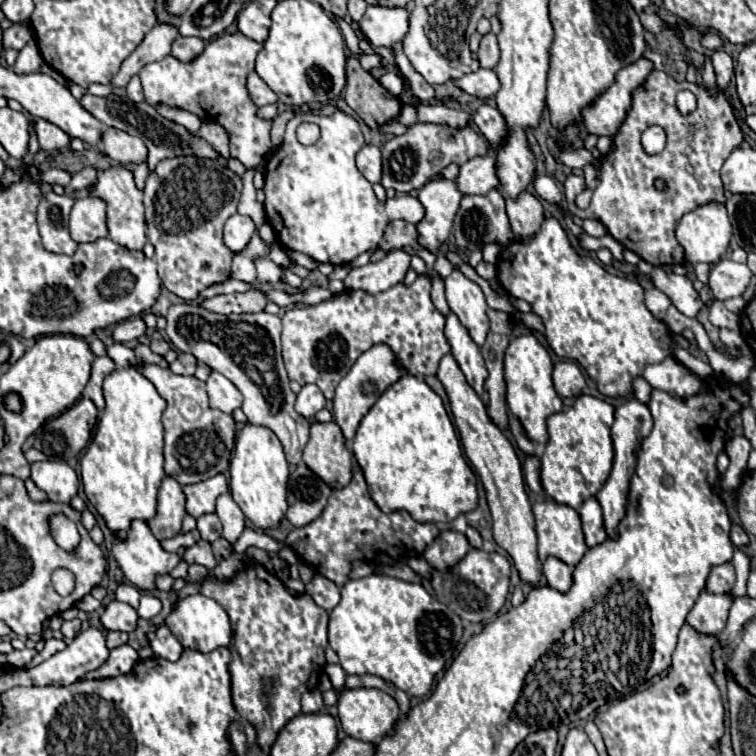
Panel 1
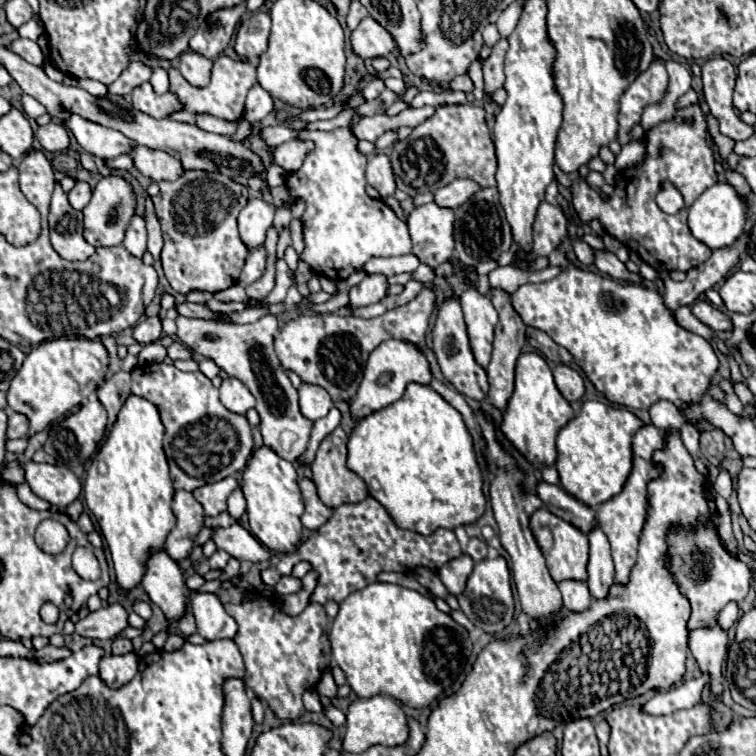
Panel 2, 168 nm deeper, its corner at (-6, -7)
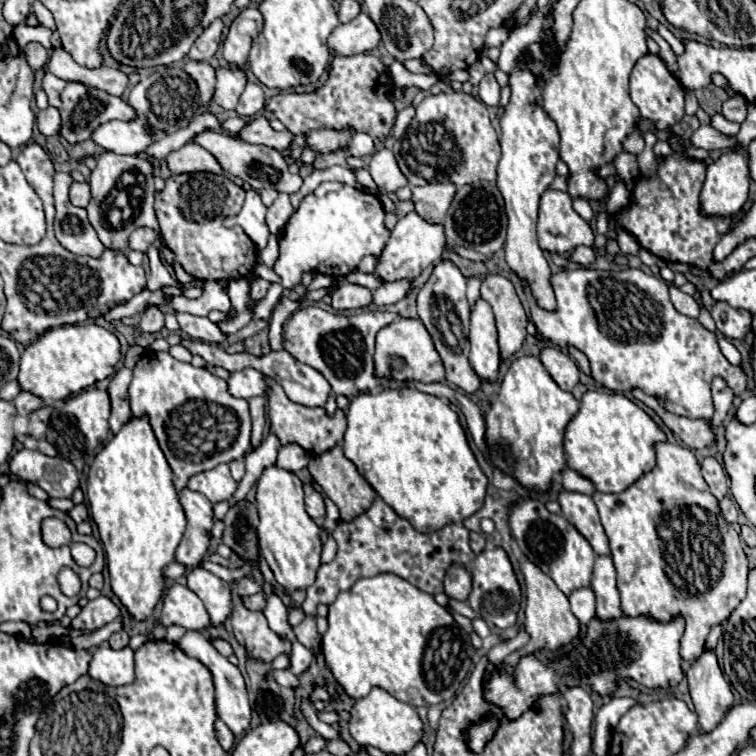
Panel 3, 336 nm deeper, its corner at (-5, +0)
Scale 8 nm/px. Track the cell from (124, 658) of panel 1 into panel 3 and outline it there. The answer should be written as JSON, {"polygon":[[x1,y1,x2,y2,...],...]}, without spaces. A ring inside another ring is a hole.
{"polygon":[[107,644,99,646,89,664,89,676,107,686,131,684,135,680,133,650,129,646,121,650,113,650]]}

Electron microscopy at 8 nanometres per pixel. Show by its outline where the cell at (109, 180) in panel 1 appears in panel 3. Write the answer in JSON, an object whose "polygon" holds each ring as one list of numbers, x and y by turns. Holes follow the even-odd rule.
{"polygon":[[135,228,129,236,129,248,131,250,139,250,145,252,147,246,155,240,155,232,151,232,151,228]]}

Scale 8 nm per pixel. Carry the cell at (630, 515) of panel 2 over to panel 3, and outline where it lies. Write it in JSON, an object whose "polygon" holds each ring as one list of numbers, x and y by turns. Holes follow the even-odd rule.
{"polygon":[[655,442,653,448,657,454,653,470,621,494,593,494,593,500,609,538,623,614,649,616,659,622,681,614,687,622,681,636,681,656,695,660,709,630,725,622,743,600,749,572,747,556,739,534,719,514,717,498,709,492,693,452,669,442]]}

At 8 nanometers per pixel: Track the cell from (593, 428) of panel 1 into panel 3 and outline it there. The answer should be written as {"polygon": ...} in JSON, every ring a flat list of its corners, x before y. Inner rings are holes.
{"polygon":[[585,392,579,412,565,428,567,466,591,480,597,492,623,492,655,466,653,442,657,440,665,440,665,434,627,396]]}

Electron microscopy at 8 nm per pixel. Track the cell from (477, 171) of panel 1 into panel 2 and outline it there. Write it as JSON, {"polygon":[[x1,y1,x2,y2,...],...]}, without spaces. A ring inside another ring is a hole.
{"polygon":[[456,179,452,183,448,183,442,189,434,191,434,203,438,207,448,207,448,209,456,209,462,203,468,201,468,197,472,197,480,187,476,183,472,183,472,179]]}

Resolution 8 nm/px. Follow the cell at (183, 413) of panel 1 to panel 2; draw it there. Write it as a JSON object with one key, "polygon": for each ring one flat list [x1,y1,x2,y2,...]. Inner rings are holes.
{"polygon":[[148,363,144,367,136,367,132,371,132,393,138,397,144,397,152,405,156,405,160,419,166,427,164,431,164,453,170,465,170,475,174,481,174,489,184,489,184,491,194,491,206,483,220,481,228,475,234,475,242,471,252,455,252,431,246,415,238,415,228,411,220,399,218,399,218,389,212,385,212,381,196,371,196,373,184,373,176,369,174,365,166,363]]}

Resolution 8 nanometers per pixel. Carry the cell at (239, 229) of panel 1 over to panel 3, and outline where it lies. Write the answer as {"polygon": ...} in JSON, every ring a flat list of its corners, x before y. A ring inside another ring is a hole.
{"polygon":[[249,190,241,212,235,216,235,222,255,242,257,250,263,250,269,240,269,226,265,222,265,214,267,214,267,206,261,202,259,194,255,190]]}

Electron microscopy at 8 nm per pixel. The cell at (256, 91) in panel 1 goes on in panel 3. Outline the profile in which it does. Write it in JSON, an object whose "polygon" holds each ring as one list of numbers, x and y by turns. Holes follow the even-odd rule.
{"polygon":[[249,82,249,84,245,86,241,98,239,98,237,108,235,108,237,114,251,118,251,116,259,114,263,108,265,108,265,94,263,94,263,88,261,88,259,84]]}

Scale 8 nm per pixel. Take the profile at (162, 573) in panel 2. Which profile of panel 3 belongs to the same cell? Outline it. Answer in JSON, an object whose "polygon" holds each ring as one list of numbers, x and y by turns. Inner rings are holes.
{"polygon":[[173,584,165,592,159,622,165,628,177,624,187,630,203,630,209,626,209,614,197,594,193,594,187,586]]}

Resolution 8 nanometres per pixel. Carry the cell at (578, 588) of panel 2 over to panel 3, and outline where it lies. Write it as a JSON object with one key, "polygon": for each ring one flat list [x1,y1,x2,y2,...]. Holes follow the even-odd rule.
{"polygon":[[577,588,569,596,571,610,579,622,587,624,595,616,595,594,591,588]]}

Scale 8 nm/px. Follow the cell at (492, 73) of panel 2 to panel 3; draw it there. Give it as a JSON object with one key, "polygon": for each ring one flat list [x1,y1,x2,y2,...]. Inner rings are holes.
{"polygon":[[487,74,481,84,479,84,479,98,487,104,487,106,499,106,499,84,495,80,493,74]]}

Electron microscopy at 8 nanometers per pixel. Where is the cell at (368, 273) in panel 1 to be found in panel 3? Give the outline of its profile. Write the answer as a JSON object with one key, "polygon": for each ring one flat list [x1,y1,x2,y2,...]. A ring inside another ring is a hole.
{"polygon":[[343,284,331,294,333,302,331,306,335,310,355,310,355,308,365,308,373,304,373,292,365,286,359,284]]}

